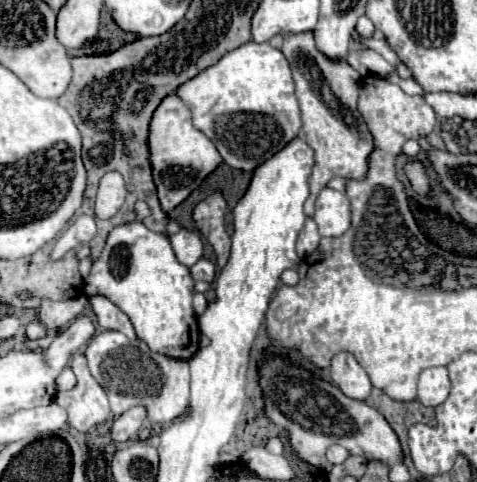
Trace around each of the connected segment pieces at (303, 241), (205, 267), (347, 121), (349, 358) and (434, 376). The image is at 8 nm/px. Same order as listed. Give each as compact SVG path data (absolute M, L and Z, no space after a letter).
M308 218L306 224L304 224L304 230L298 236L298 246L296 246L298 248L298 256L304 258L304 256L312 254L318 248L318 244L320 244L320 234L318 234L316 222L312 218Z
M200 258L192 268L190 268L190 274L194 280L206 280L206 282L212 282L214 280L214 274L216 274L216 268L210 260L206 258Z
M312 32L284 34L284 44L280 50L282 54L286 54L286 60L290 62L290 70L294 74L296 98L300 102L300 112L302 112L300 136L316 152L316 166L310 178L312 194L304 206L306 216L310 216L310 210L314 210L318 192L326 188L326 182L330 178L342 176L346 180L350 178L360 180L368 172L368 154L372 152L374 144L372 144L372 136L366 128L364 118L356 110L358 88L360 88L362 76L346 60L330 62L330 58L326 58L316 48Z
M338 352L332 358L330 370L332 370L332 382L346 396L356 398L356 400L366 400L368 398L368 394L372 390L372 384L370 384L370 378L368 378L366 370L358 364L354 354Z
M444 366L426 368L420 372L418 380L418 400L424 406L440 406L450 394L450 378Z

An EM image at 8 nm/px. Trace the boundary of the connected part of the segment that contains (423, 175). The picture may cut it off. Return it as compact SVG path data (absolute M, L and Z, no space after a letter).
M412 162L412 164L406 164L406 176L412 184L412 188L418 192L418 194L428 194L430 190L430 178L428 178L428 166L424 166L422 162Z

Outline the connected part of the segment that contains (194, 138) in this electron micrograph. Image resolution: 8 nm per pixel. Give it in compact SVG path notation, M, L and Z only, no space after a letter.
M166 96L154 110L154 118L150 120L150 166L152 178L158 190L158 198L164 212L174 210L182 200L196 190L202 180L222 164L222 156L214 148L214 144L192 126L192 114L176 96Z

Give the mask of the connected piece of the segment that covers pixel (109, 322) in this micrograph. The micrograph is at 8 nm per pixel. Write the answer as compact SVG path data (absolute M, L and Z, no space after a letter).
M88 296L88 302L102 328L118 330L118 332L126 334L130 340L136 340L136 332L134 332L132 322L128 320L128 316L116 304L112 304L106 296Z

